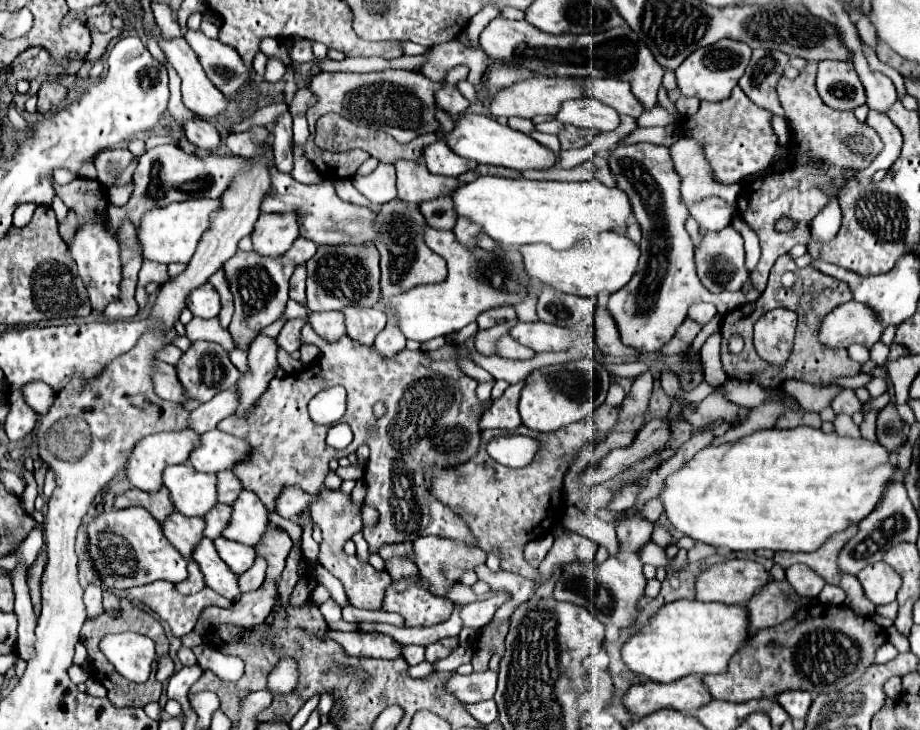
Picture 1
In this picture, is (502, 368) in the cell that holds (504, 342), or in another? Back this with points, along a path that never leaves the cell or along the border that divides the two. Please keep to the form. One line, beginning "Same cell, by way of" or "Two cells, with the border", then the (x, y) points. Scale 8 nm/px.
Two cells, with the border (496, 354), (503, 358), (523, 361), (534, 358), (536, 356), (536, 353)

